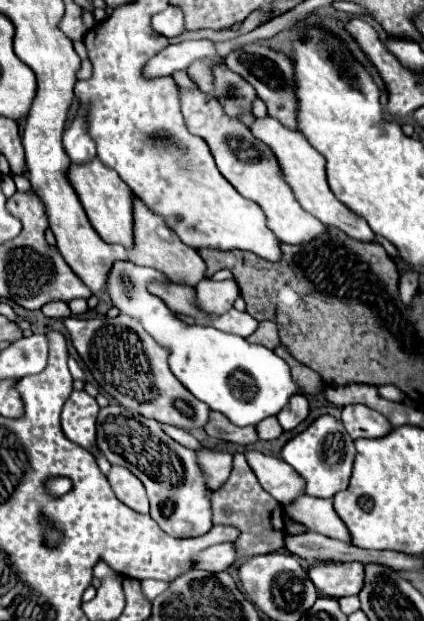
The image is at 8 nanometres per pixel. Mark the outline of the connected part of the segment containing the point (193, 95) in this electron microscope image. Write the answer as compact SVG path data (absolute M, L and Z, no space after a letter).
M180 89L180 97L182 115L186 119L188 131L202 137L208 143L220 173L234 185L234 189L242 197L262 207L262 211L268 217L268 227L278 235L282 243L306 245L310 243L310 239L316 239L324 235L324 231L328 231L324 223L320 223L316 217L312 217L300 207L296 195L292 195L292 187L288 187L280 171L280 165L276 163L276 157L272 155L272 149L266 143L260 143L242 121L230 119L222 111L220 103L210 93L202 93L200 89Z

